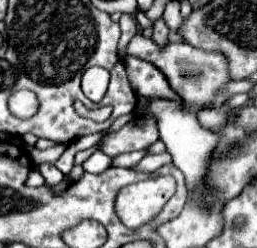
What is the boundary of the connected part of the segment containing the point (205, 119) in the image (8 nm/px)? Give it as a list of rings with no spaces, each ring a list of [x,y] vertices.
[[[221,106],[221,108],[217,108],[217,110],[201,110],[199,114],[197,114],[197,120],[199,120],[199,124],[203,126],[203,128],[219,128],[225,120],[229,118],[229,108],[227,106]]]

